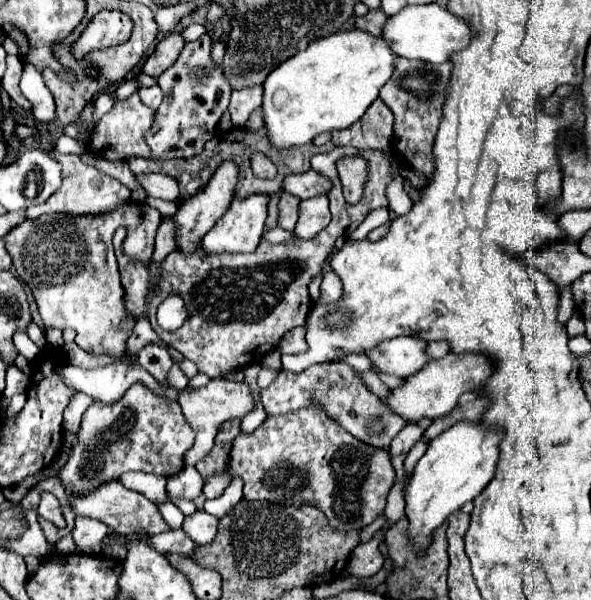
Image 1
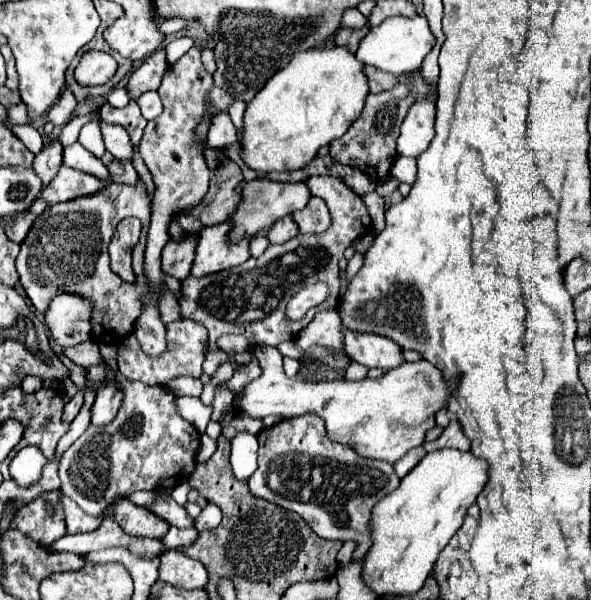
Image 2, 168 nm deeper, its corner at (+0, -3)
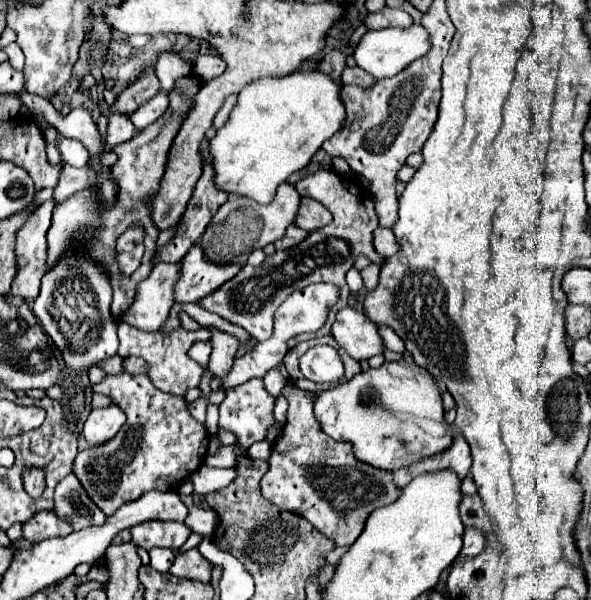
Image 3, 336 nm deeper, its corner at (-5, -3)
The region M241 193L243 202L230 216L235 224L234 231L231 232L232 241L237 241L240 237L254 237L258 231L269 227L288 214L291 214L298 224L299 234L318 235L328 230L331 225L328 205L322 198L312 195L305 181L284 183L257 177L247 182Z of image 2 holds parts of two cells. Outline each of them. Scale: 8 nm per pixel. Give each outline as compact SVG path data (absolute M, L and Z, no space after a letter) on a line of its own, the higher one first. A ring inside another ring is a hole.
M259 177L247 182L241 193L243 202L240 203L238 210L230 216L235 224L234 231L231 232L232 241L237 241L240 237L254 237L258 231L269 227L283 216L305 208L312 197L305 181L284 183L270 179L259 179Z
M317 196L310 197L310 201L302 210L291 214L298 224L299 234L318 235L331 225L331 215L328 205Z

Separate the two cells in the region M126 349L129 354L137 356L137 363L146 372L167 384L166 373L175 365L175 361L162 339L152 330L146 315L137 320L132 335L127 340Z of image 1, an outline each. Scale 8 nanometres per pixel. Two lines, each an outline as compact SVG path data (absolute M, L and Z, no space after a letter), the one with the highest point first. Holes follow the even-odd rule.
M143 315L143 317L140 317L140 319L137 320L132 335L130 335L130 338L127 340L127 352L131 355L137 356L137 353L145 347L145 344L152 342L165 346L162 339L158 337L158 334L152 330L148 317Z
M154 342L145 344L145 347L137 353L137 363L163 384L167 384L166 373L170 371L172 365L175 365L167 346Z

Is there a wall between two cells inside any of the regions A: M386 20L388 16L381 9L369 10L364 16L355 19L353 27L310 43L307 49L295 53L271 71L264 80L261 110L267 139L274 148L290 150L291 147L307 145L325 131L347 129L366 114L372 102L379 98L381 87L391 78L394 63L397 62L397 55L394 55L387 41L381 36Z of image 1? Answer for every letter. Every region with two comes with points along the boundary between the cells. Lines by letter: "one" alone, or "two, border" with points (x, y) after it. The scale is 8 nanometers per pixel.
A: two, border (351, 27), (366, 32), (380, 36)

